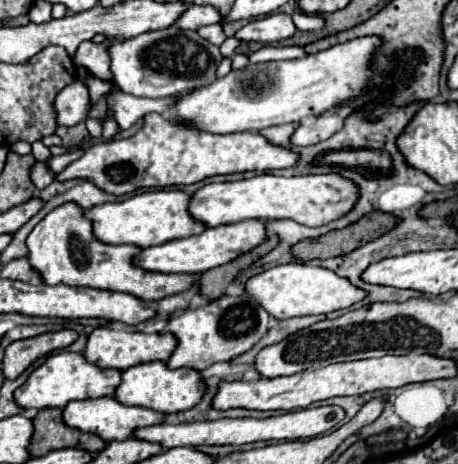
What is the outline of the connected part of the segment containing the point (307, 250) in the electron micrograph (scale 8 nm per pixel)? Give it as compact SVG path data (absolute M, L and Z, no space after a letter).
M372 211L366 217L362 217L358 223L354 223L346 229L330 231L318 239L304 239L298 245L294 245L292 251L302 261L330 259L330 257L346 255L346 253L366 245L368 241L382 237L386 231L392 231L398 223L400 223L400 219L396 215Z

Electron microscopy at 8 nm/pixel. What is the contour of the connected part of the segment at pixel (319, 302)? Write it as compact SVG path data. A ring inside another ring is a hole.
M286 263L272 267L260 275L254 275L246 283L246 293L250 293L256 301L260 301L260 305L276 319L290 319L300 315L346 309L368 295L364 289L358 289L356 285L352 285L348 279L342 279L334 271L324 267L312 267L306 263Z

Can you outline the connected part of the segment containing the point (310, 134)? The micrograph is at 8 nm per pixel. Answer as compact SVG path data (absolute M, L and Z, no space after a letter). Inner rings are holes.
M324 113L312 117L312 121L302 121L296 133L292 135L292 143L298 147L304 145L316 145L320 141L326 141L336 131L340 131L344 125L344 119L336 113Z

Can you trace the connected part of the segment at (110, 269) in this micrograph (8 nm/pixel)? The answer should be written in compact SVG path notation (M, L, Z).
M64 203L48 213L28 235L26 245L30 249L30 265L42 275L48 285L70 285L70 287L94 287L108 291L122 291L144 301L160 301L170 295L188 291L196 283L196 275L162 275L146 271L134 263L134 257L142 251L140 247L114 247L108 243L98 243L94 239L94 227L86 219L84 209L78 203Z

